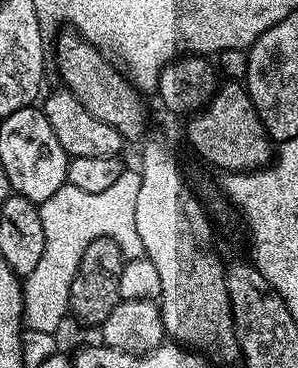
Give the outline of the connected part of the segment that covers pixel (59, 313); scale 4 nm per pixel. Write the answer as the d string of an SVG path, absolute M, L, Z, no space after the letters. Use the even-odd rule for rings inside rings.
M127 168L107 192L79 192L70 189L69 193L69 218L43 217L43 260L35 268L35 272L24 275L23 289L23 326L26 331L34 330L37 334L53 334L61 326L65 314L70 313L69 293L71 292L71 280L79 268L79 260L83 252L87 252L87 244L91 244L100 238L110 238L121 250L121 255L127 260L140 258L144 255L143 240L139 240L139 231L135 228L135 200L139 196L140 173L136 169Z

